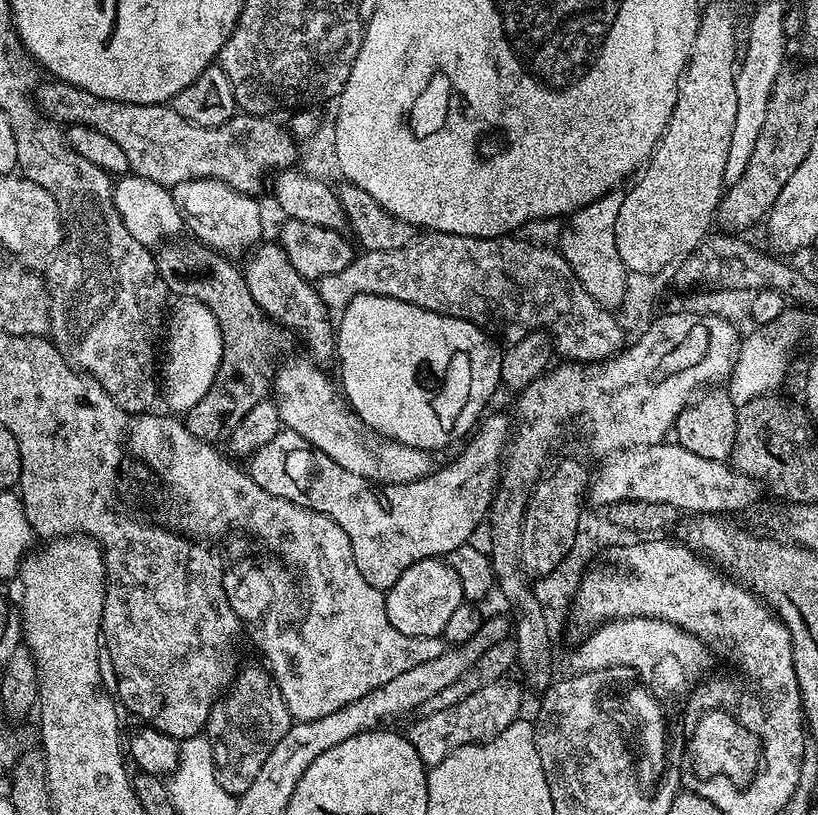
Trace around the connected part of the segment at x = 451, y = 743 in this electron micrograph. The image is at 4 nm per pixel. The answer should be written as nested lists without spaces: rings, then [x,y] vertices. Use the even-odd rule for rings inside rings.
[[[501,678],[481,683],[478,690],[471,692],[462,702],[454,702],[454,706],[446,706],[446,710],[438,710],[429,716],[420,716],[406,729],[409,742],[418,750],[418,758],[422,758],[425,766],[442,762],[454,750],[479,746],[486,740],[493,740],[506,726],[521,719],[520,703],[524,696],[512,678]]]

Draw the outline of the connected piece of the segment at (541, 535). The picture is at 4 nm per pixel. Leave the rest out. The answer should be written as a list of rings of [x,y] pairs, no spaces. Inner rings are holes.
[[[560,460],[538,483],[532,496],[528,499],[528,509],[524,512],[522,526],[522,542],[520,543],[520,566],[529,577],[539,578],[554,571],[560,562],[566,559],[574,545],[575,531],[578,530],[579,514],[582,509],[580,495],[585,495],[586,485],[590,480],[590,472],[584,469],[580,460]]]

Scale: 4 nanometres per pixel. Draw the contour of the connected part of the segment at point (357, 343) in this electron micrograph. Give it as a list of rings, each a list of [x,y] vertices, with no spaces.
[[[360,294],[353,298],[338,316],[335,355],[338,357],[338,360],[340,356],[340,380],[344,383],[344,390],[342,386],[342,396],[348,408],[360,417],[361,422],[367,428],[373,428],[377,434],[384,436],[387,440],[393,440],[399,444],[425,450],[444,448],[447,444],[454,443],[455,440],[461,439],[460,441],[463,441],[477,427],[478,421],[485,411],[485,409],[483,410],[484,403],[495,394],[496,388],[499,389],[501,387],[500,357],[502,352],[499,347],[496,349],[495,342],[497,343],[483,328],[465,320],[459,320],[453,316],[443,316],[437,312],[431,312],[425,308],[414,306],[410,302],[402,302],[398,298],[375,296],[374,294]]]

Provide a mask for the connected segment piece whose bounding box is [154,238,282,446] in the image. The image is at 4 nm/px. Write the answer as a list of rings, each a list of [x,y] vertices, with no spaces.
[[[173,238],[161,243],[155,249],[156,269],[162,282],[166,282],[168,291],[173,297],[202,302],[202,306],[206,306],[206,310],[210,310],[210,314],[214,314],[214,318],[218,322],[218,330],[222,334],[222,358],[218,362],[218,370],[210,382],[210,390],[206,390],[206,394],[202,394],[199,402],[186,413],[186,423],[190,434],[194,434],[207,444],[216,446],[227,441],[234,426],[238,426],[238,422],[242,422],[242,417],[250,414],[250,410],[254,410],[254,406],[258,406],[258,402],[262,402],[269,395],[270,373],[274,368],[271,360],[272,355],[276,352],[276,347],[280,344],[282,329],[275,320],[270,319],[261,310],[258,302],[254,302],[244,281],[243,271],[239,267],[235,268],[228,261],[231,259],[227,255],[215,252],[195,239],[184,239]]]

